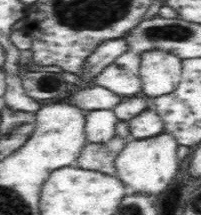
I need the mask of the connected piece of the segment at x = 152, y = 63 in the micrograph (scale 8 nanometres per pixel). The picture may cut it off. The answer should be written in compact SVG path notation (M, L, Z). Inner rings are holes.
M150 50L140 62L143 94L151 98L172 93L181 82L181 59L161 51Z

